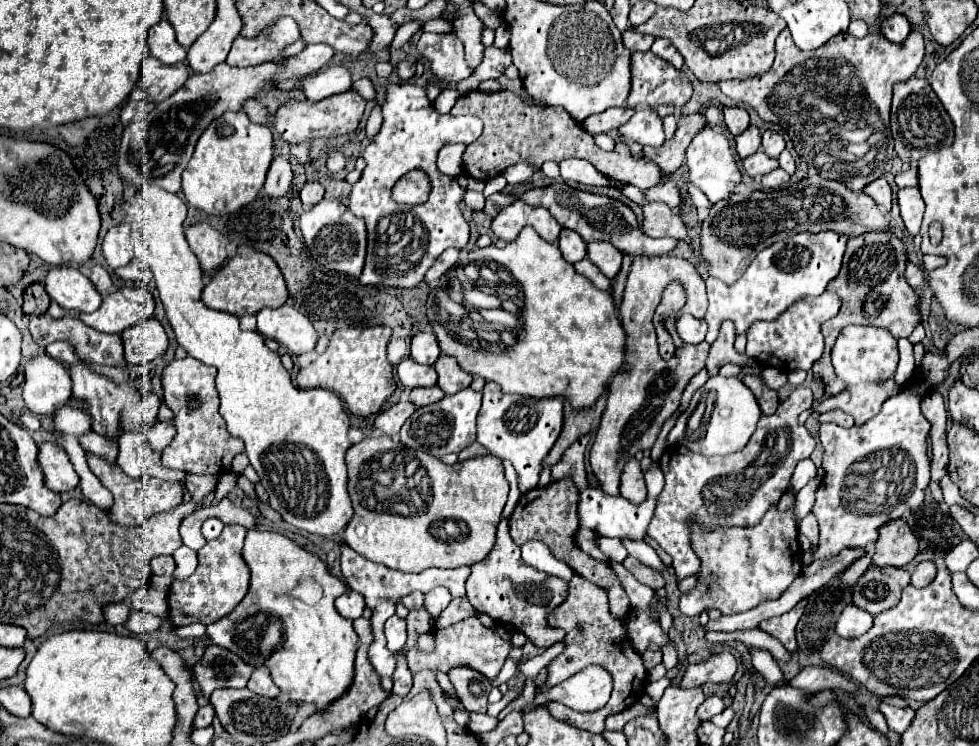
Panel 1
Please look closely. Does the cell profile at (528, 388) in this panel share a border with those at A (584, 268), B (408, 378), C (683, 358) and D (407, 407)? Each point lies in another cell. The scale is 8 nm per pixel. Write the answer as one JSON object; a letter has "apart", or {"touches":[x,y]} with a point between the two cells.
{"A":{"touches":[588,279]},"B":"apart","C":{"touches":[625,347]},"D":"apart"}

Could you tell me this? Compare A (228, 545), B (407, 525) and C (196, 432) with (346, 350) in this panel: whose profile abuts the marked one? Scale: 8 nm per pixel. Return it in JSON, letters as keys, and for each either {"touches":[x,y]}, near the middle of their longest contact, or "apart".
{"A":"apart","B":"apart","C":"apart"}

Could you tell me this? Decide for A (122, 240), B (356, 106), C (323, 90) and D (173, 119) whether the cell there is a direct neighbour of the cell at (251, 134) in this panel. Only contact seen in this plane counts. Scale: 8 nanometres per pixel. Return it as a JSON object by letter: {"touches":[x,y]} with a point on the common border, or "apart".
{"A":"apart","B":{"touches":[252,120]},"C":"apart","D":{"touches":[198,139]}}

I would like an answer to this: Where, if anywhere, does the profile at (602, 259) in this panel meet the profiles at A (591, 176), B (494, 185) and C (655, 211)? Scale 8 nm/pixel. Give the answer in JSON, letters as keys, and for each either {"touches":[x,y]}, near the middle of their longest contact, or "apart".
{"A":"apart","B":"apart","C":"apart"}

